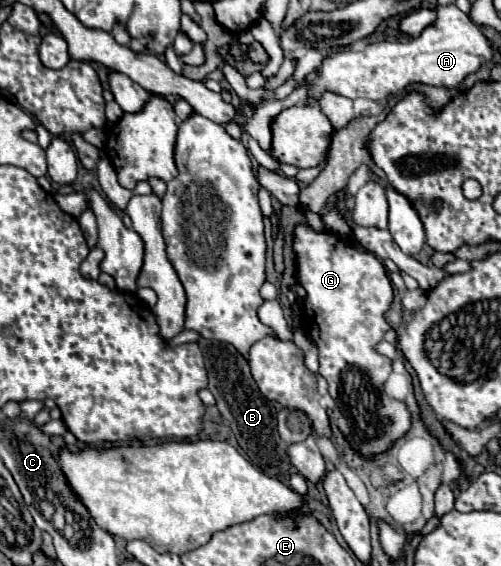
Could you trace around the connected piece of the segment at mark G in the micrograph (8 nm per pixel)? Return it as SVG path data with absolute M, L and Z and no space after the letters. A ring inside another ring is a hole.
M309 226L295 228L293 250L299 262L299 282L307 290L307 300L303 304L307 314L305 324L309 336L319 348L319 374L329 382L329 394L337 402L333 410L333 420L337 428L345 434L345 438L351 442L351 446L359 446L359 450L363 450L363 454L367 456L381 454L387 450L387 446L391 446L411 428L411 416L407 412L407 406L399 400L383 396L383 382L391 372L391 360L373 350L373 346L381 342L383 334L391 328L383 318L393 302L393 284L387 276L387 270L373 254L349 246L335 234L317 234Z

